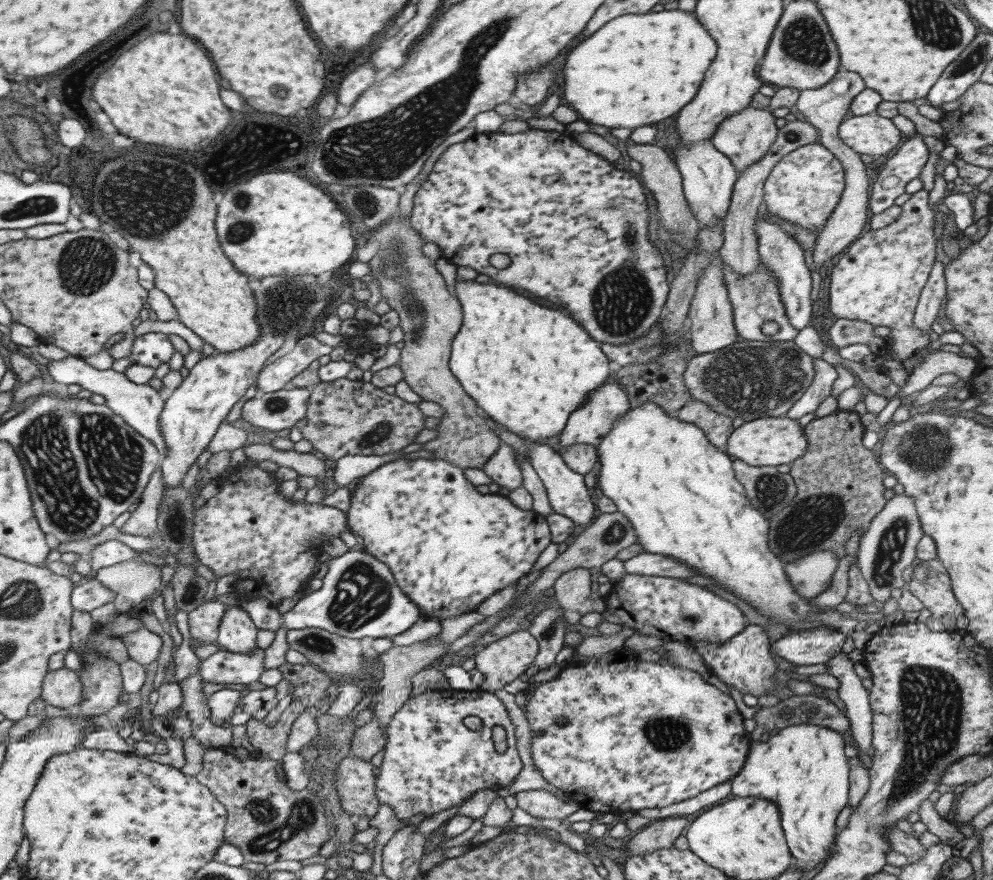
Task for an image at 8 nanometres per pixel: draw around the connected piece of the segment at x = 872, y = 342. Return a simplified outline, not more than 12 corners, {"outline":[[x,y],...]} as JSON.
{"outline":[[836,319],[827,330],[835,348],[864,344],[876,353],[890,335],[875,337],[862,320]]}

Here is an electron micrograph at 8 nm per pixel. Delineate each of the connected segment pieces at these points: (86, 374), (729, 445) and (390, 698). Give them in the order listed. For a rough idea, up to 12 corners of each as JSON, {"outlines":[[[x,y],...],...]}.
{"outlines":[[[82,357],[49,360],[56,382],[105,397],[115,414],[159,447],[166,400],[126,373]],[[797,420],[744,421],[723,447],[749,466],[790,464],[807,448]],[[431,637],[378,657],[381,679],[370,704],[386,726],[410,697],[410,678],[451,644]]]}

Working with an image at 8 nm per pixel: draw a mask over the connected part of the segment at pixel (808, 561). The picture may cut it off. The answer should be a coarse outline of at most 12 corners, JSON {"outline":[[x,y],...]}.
{"outline":[[815,551],[783,565],[795,594],[829,587],[838,560]]}

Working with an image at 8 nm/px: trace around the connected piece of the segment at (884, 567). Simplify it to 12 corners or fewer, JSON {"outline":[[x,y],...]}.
{"outline":[[892,495],[859,538],[873,601],[907,588],[924,535],[912,498]]}

